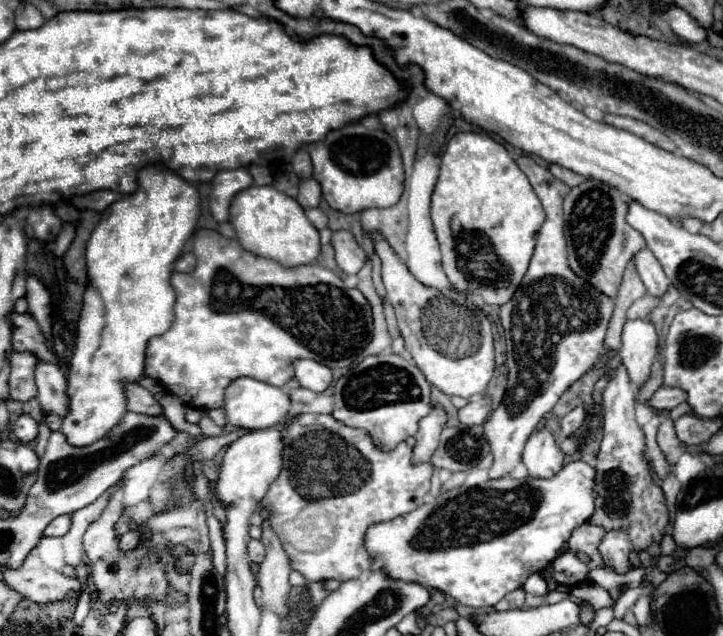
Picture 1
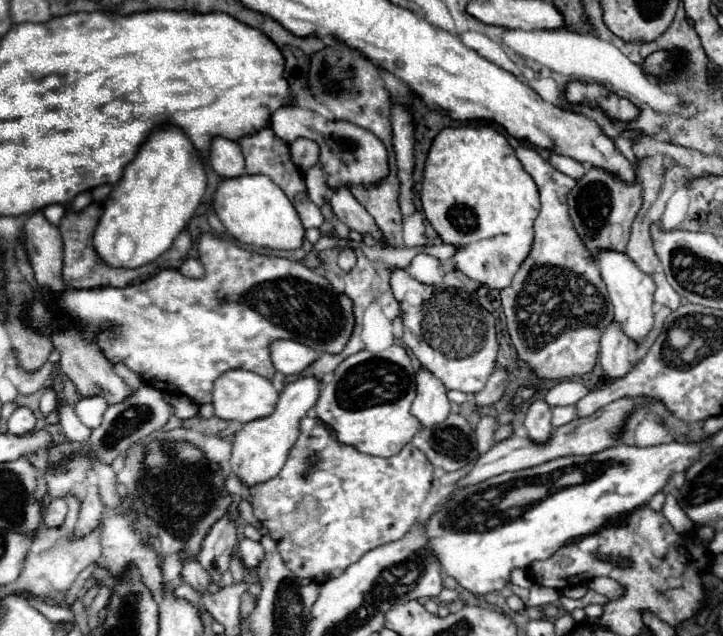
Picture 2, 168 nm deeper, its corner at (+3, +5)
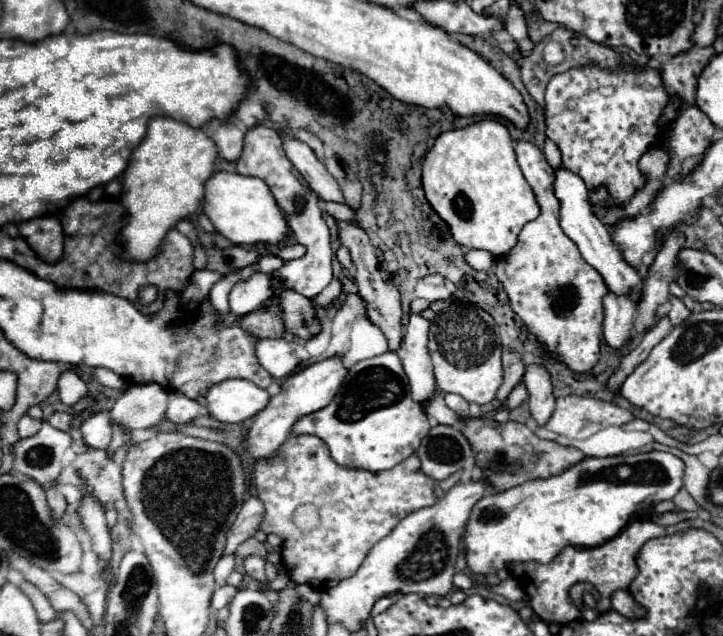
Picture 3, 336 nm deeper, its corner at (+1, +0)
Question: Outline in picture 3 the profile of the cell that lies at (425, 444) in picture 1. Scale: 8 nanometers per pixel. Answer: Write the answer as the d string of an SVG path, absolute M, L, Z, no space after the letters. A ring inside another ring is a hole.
M420 313L410 317L408 323L408 333L404 341L404 351L402 363L404 371L410 379L410 389L412 389L412 399L420 405L428 405L432 397L438 393L436 387L436 377L432 371L432 359L428 355L428 327L430 321L420 317Z

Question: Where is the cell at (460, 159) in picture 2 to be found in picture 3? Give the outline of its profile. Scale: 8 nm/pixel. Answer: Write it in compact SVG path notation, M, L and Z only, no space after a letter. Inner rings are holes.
M480 121L472 123L466 129L454 129L442 133L436 139L434 147L424 157L422 187L432 209L450 227L454 241L466 249L490 251L494 261L500 261L500 257L504 257L504 253L508 253L508 249L516 245L520 229L528 221L534 221L540 215L540 205L536 205L536 195L532 193L532 187L524 179L516 163L512 137L506 125L502 125L500 121Z

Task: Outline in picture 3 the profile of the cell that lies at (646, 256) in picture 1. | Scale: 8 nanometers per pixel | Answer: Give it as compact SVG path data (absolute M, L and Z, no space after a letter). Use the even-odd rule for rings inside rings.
M670 295L668 297L668 301L670 301L670 311L668 311L668 317L670 317L670 323L672 325L678 325L678 323L682 323L688 315L690 315L690 311L686 309L686 305L682 303L682 299L680 297L674 297L674 295Z

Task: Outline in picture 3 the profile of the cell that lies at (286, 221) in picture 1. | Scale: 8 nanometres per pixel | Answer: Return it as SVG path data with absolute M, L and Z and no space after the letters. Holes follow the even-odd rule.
M220 171L212 175L206 183L204 193L204 213L214 223L216 231L222 233L234 245L256 245L256 243L282 243L288 239L288 221L284 221L284 213L280 213L280 205L272 193L268 193L268 185L258 177L244 177L240 173Z

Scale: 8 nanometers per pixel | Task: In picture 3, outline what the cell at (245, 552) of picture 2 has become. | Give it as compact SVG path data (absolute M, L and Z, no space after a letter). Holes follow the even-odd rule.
M250 555L250 557L244 559L244 571L246 571L252 579L256 579L256 581L260 581L260 583L266 583L266 581L268 581L266 575L264 575L264 567L266 567L266 561L264 561L262 557L258 557L258 555Z

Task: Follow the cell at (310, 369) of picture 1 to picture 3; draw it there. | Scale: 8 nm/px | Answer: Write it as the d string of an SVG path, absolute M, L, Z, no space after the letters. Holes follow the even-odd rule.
M260 339L256 345L256 357L260 365L272 377L288 377L294 373L304 361L310 359L306 347L296 339Z

